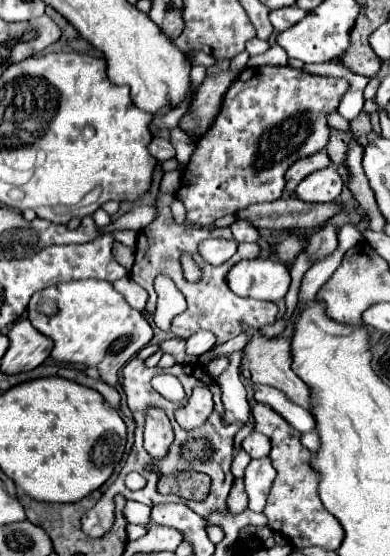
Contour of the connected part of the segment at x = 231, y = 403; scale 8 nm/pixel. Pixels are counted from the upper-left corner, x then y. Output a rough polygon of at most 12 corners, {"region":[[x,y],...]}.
{"region":[[243,351],[225,353],[227,369],[217,379],[225,413],[247,423],[251,407],[239,381]]}

